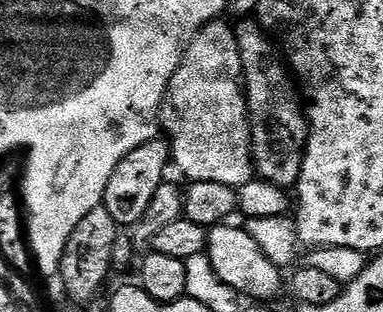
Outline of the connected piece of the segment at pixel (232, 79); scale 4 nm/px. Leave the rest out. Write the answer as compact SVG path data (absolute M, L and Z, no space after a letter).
M214 20L190 37L179 68L175 68L175 76L169 81L159 115L159 126L169 143L172 165L178 166L189 182L240 188L254 181L253 141L249 139L249 109L245 106L242 78L237 32L232 25L228 26L225 20Z

